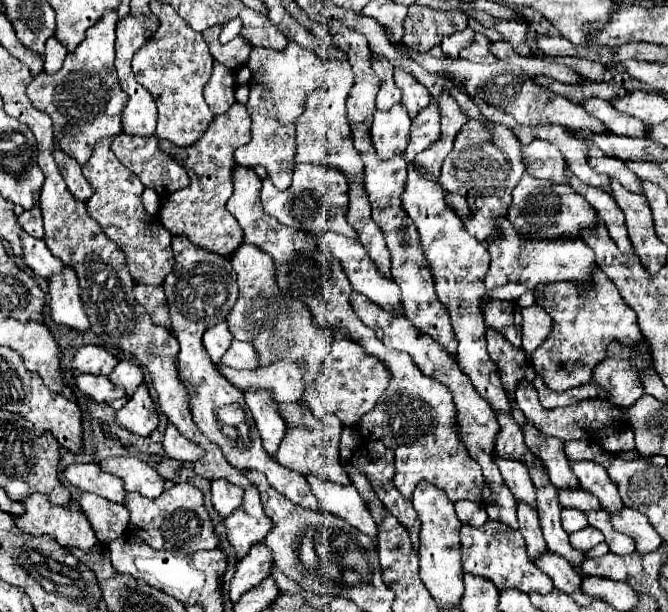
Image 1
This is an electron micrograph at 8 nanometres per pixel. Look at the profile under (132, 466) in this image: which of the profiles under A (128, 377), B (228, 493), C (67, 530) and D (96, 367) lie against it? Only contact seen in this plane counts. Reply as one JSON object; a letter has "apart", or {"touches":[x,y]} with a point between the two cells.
{"A":"apart","B":"apart","C":"apart","D":"apart"}

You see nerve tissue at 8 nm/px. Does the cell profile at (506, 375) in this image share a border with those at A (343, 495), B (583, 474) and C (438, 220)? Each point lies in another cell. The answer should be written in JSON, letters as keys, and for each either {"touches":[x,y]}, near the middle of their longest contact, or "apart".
{"A":"apart","B":"apart","C":{"touches":[498,375]}}

